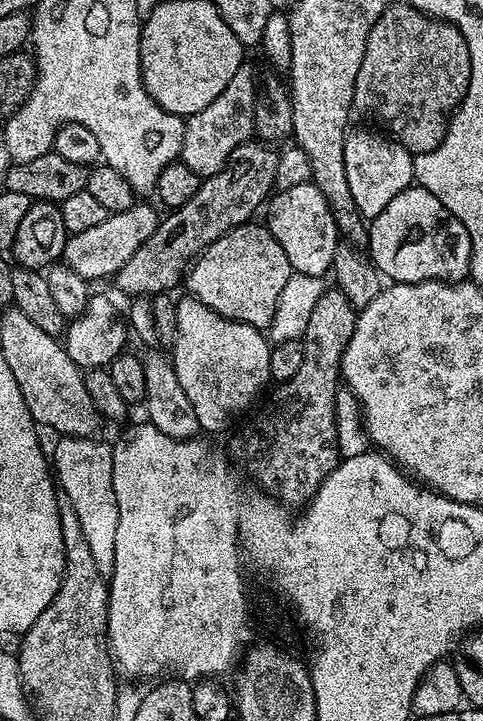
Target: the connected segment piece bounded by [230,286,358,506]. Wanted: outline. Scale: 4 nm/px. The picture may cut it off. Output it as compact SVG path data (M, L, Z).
M332 286L324 291L322 298L318 298L318 303L314 306L310 323L302 337L304 353L298 374L294 374L294 378L290 378L285 384L276 384L268 396L268 405L241 430L240 436L232 440L231 459L242 466L243 471L268 495L278 497L285 506L307 505L320 488L320 483L336 469L342 459L340 444L336 441L336 380L338 384L341 379L340 363L356 329L357 315L358 309L339 288Z

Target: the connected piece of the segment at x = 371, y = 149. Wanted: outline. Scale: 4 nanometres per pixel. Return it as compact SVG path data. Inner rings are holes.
M351 129L346 140L343 161L346 163L347 182L350 185L350 194L354 197L360 215L371 220L382 212L402 190L411 187L415 176L413 174L414 156L409 153L394 138L381 131Z

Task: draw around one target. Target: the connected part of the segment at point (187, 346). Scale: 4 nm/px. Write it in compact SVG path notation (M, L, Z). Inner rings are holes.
M185 298L185 300L177 299L176 312L177 312L177 326L174 335L174 342L176 345L173 346L172 352L170 351L170 359L172 362L172 369L178 374L178 382L182 382L182 390L186 390L186 398L190 398L190 402L194 402L194 414L198 414L198 422L200 423L201 429L205 433L208 432L224 432L252 403L256 400L256 395L260 392L260 387L264 383L269 383L272 380L270 374L270 354L272 353L272 344L270 343L269 337L265 335L261 329L250 326L249 324L243 324L237 320L227 320L222 314L218 314L214 310L210 310L210 306L206 306L200 300L194 300L191 298Z

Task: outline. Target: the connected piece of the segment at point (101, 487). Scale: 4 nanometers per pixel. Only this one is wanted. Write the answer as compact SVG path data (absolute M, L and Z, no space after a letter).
M60 436L56 449L51 449L50 460L58 477L63 495L72 504L82 522L82 534L90 542L90 554L98 562L105 578L111 577L114 566L114 537L118 531L118 502L114 502L112 481L112 450L100 438L86 436Z

